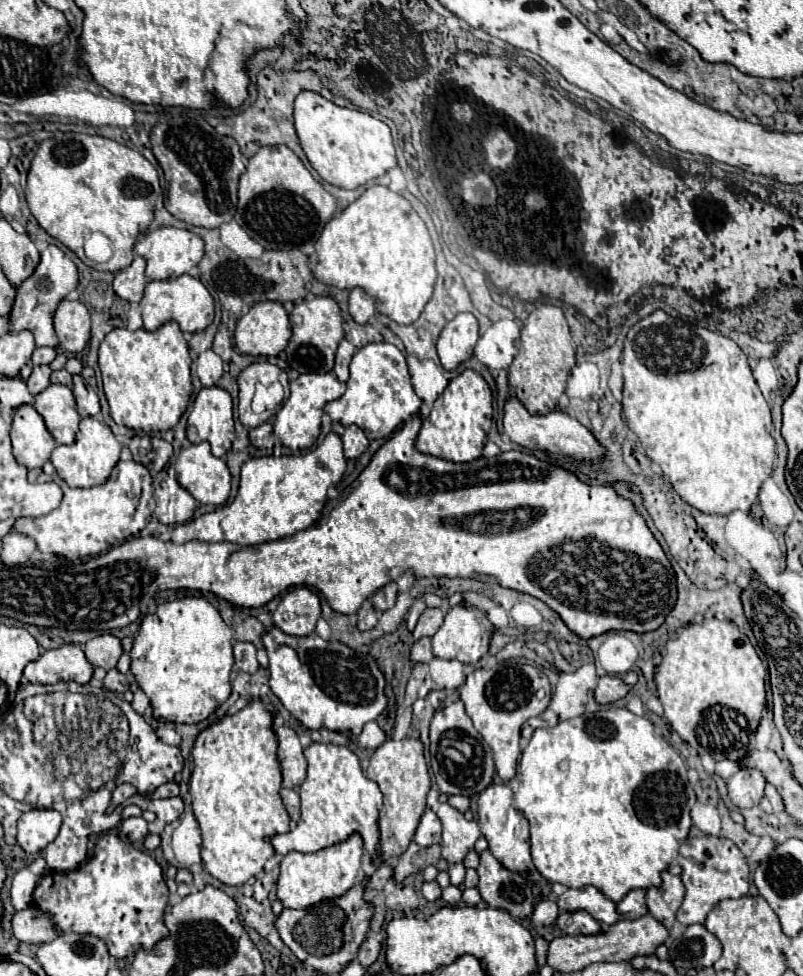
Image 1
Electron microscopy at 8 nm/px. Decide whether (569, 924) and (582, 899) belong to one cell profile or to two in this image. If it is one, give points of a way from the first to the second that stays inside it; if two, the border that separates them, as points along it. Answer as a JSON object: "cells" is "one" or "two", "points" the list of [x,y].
{"cells":"two","points":[[560,912],[576,914],[577,911],[586,911],[586,914],[591,915],[603,927]]}

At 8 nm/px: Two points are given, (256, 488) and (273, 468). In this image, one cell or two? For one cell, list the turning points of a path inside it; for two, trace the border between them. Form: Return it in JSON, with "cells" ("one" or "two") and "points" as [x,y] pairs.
{"cells":"one","points":[[261,476]]}

